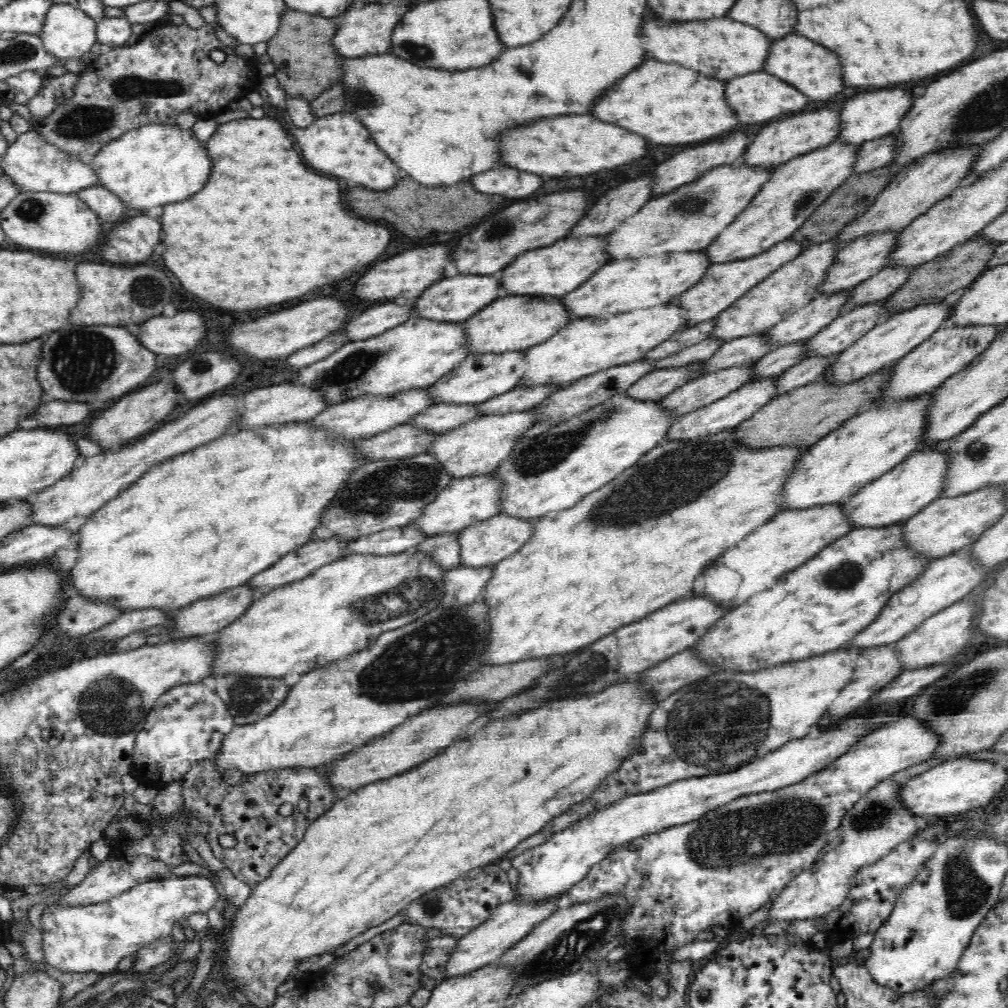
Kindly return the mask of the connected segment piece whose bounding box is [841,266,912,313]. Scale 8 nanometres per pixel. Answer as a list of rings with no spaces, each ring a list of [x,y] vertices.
[[[886,266],[872,278],[864,280],[852,292],[850,300],[844,302],[841,313],[864,303],[875,303],[886,300],[894,294],[911,276],[911,268],[904,266]]]

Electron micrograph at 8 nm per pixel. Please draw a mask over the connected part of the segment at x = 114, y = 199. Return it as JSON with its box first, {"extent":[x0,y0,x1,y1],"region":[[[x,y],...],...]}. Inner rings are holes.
{"extent":[75,184,130,224],"region":[[[97,184],[79,190],[75,195],[90,206],[99,221],[103,223],[118,224],[118,220],[124,220],[124,214],[130,210],[113,192]]]}

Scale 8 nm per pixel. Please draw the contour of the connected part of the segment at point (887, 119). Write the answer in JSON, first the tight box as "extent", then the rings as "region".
{"extent":[838,86,918,145],"region":[[[902,86],[902,88],[882,88],[882,90],[870,90],[856,94],[854,98],[846,100],[844,108],[840,111],[840,132],[838,140],[852,145],[860,145],[867,140],[874,140],[890,133],[896,133],[900,126],[900,121],[908,114],[912,108],[914,96],[918,89],[912,86]]]}

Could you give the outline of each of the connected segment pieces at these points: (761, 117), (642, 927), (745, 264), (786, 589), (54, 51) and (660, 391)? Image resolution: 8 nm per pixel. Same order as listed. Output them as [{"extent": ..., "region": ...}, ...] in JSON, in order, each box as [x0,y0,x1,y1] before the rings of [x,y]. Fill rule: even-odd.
[{"extent":[724,72,810,124],"region":[[[752,72],[752,74],[736,76],[736,78],[728,80],[726,88],[724,88],[724,98],[728,100],[728,106],[734,110],[736,118],[740,122],[746,122],[746,124],[766,122],[770,118],[778,118],[778,116],[788,114],[788,112],[798,113],[798,110],[802,110],[810,102],[798,90],[784,84],[782,80],[776,80],[774,76],[770,76],[766,72]]]},{"extent":[565,714,941,986],"region":[[[909,714],[908,718],[900,718],[900,720],[896,720],[896,722],[886,720],[884,726],[876,728],[876,730],[866,734],[864,738],[860,738],[856,744],[852,745],[852,748],[850,748],[848,752],[840,756],[836,761],[833,761],[827,768],[820,770],[820,772],[814,772],[814,774],[808,776],[806,780],[798,782],[798,784],[792,784],[786,788],[779,788],[775,791],[758,792],[756,794],[740,796],[738,800],[733,800],[730,804],[712,809],[708,814],[704,814],[702,818],[694,820],[695,822],[671,827],[663,832],[641,837],[632,842],[627,850],[612,851],[604,860],[592,866],[587,872],[587,875],[580,880],[579,883],[572,886],[568,892],[568,897],[565,899],[566,904],[587,903],[594,899],[599,899],[608,893],[616,893],[616,895],[620,893],[620,895],[624,895],[624,897],[628,899],[628,903],[632,905],[632,908],[630,908],[630,912],[626,914],[624,924],[622,924],[622,930],[618,932],[618,935],[622,932],[627,934],[622,946],[629,946],[630,952],[623,958],[628,958],[628,961],[631,963],[632,977],[637,976],[647,981],[648,978],[651,977],[648,976],[648,974],[659,974],[666,985],[669,986],[669,980],[672,978],[672,976],[668,974],[668,970],[670,970],[669,966],[672,964],[671,956],[678,947],[683,947],[685,944],[695,941],[696,935],[699,932],[707,928],[711,929],[714,925],[728,927],[733,933],[744,916],[758,910],[758,908],[762,908],[762,906],[768,904],[771,900],[774,902],[775,898],[782,892],[782,889],[793,878],[796,878],[801,872],[808,870],[808,868],[816,862],[816,858],[818,858],[818,854],[820,854],[824,842],[828,840],[828,833],[834,830],[837,831],[840,828],[847,810],[850,810],[864,793],[874,788],[879,782],[889,779],[890,776],[894,776],[896,772],[932,759],[935,756],[936,750],[941,746],[940,737],[936,735],[936,731],[932,731],[928,726],[925,726],[924,722],[921,722],[918,718],[912,718]]]},{"extent":[674,239,802,326],"region":[[[788,239],[784,242],[774,244],[767,251],[751,256],[747,259],[735,260],[726,264],[711,264],[705,276],[696,284],[678,296],[674,303],[684,311],[686,326],[692,326],[710,319],[716,318],[724,309],[731,307],[745,292],[754,288],[758,283],[768,279],[774,272],[777,272],[794,260],[802,251],[800,244]]]},{"extent":[691,522,929,672],"region":[[[903,522],[887,527],[853,528],[816,556],[781,576],[769,589],[729,610],[691,647],[692,651],[708,661],[708,665],[718,665],[718,670],[752,672],[836,650],[872,624],[890,597],[918,580],[929,563],[922,553],[916,553],[904,543]],[[814,604],[826,604],[832,612],[846,612],[858,606],[858,616],[846,620],[842,626],[816,632],[810,622],[812,616],[802,610],[802,606],[808,610],[808,606]]]},{"extent":[39,3,97,59],"region":[[[54,3],[54,6],[46,13],[39,37],[50,56],[60,59],[88,59],[90,48],[97,42],[96,27],[97,21],[78,9],[78,6]]]},{"extent":[626,361,704,400],"region":[[[704,361],[687,364],[681,367],[657,368],[646,376],[639,378],[628,390],[626,395],[638,400],[660,400],[674,390],[688,384],[700,376]]]}]

